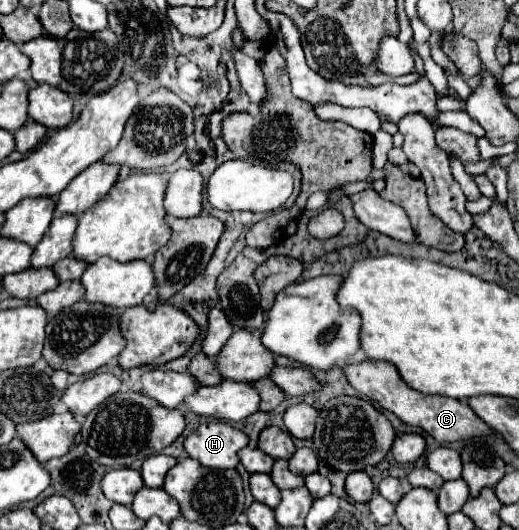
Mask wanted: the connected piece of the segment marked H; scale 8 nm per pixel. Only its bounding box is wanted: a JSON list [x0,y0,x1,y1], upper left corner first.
[184,421,248,469]

